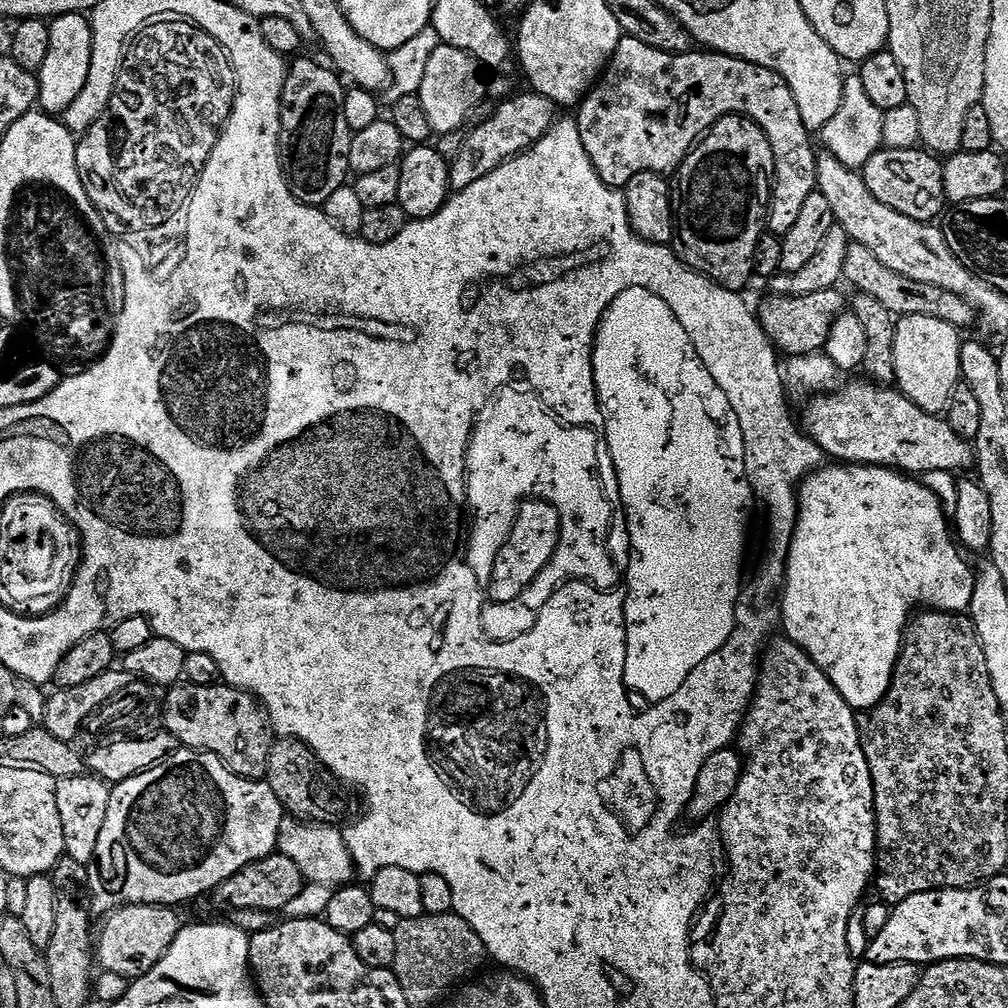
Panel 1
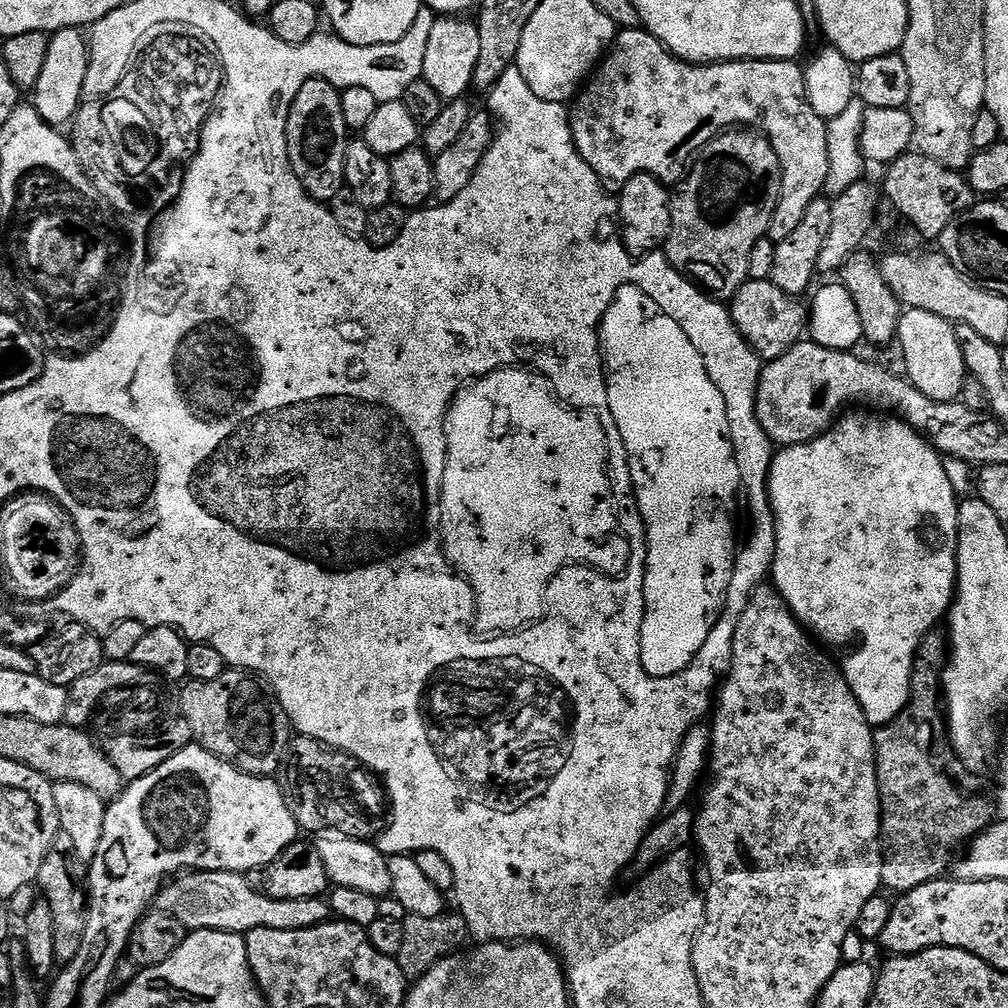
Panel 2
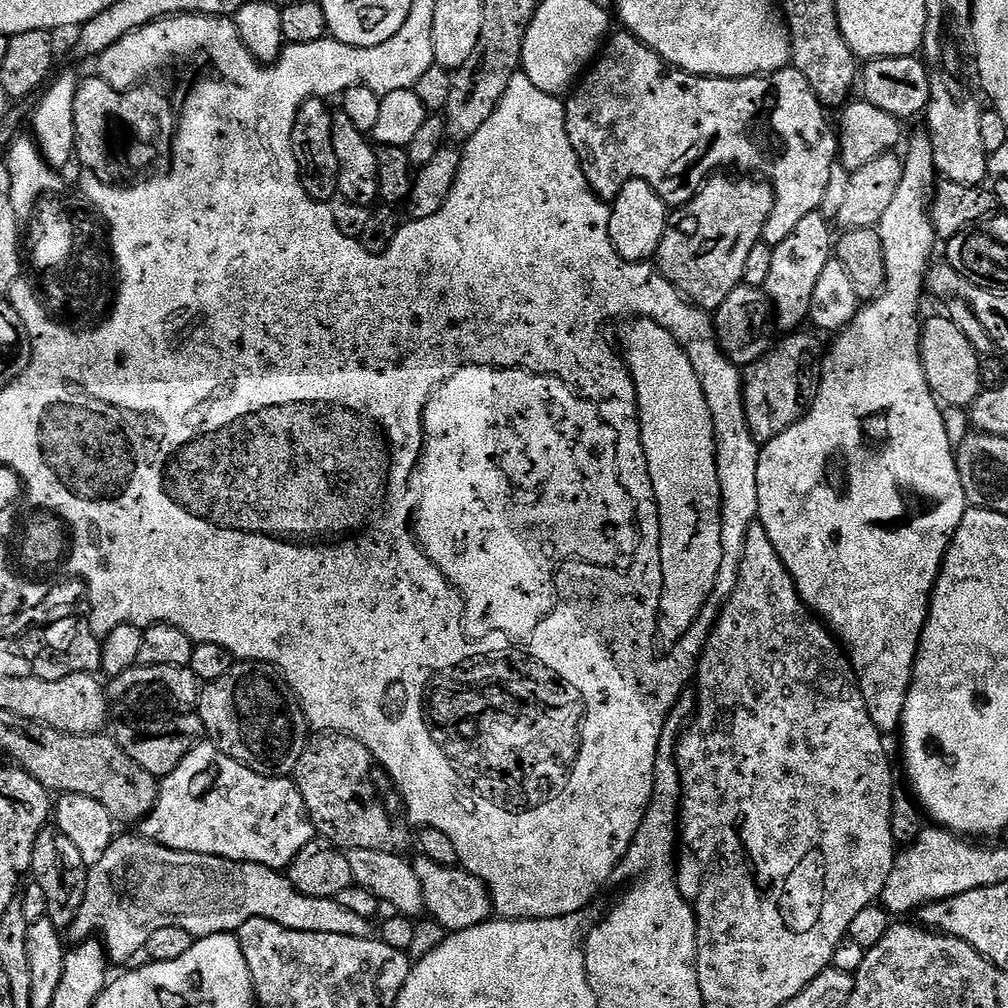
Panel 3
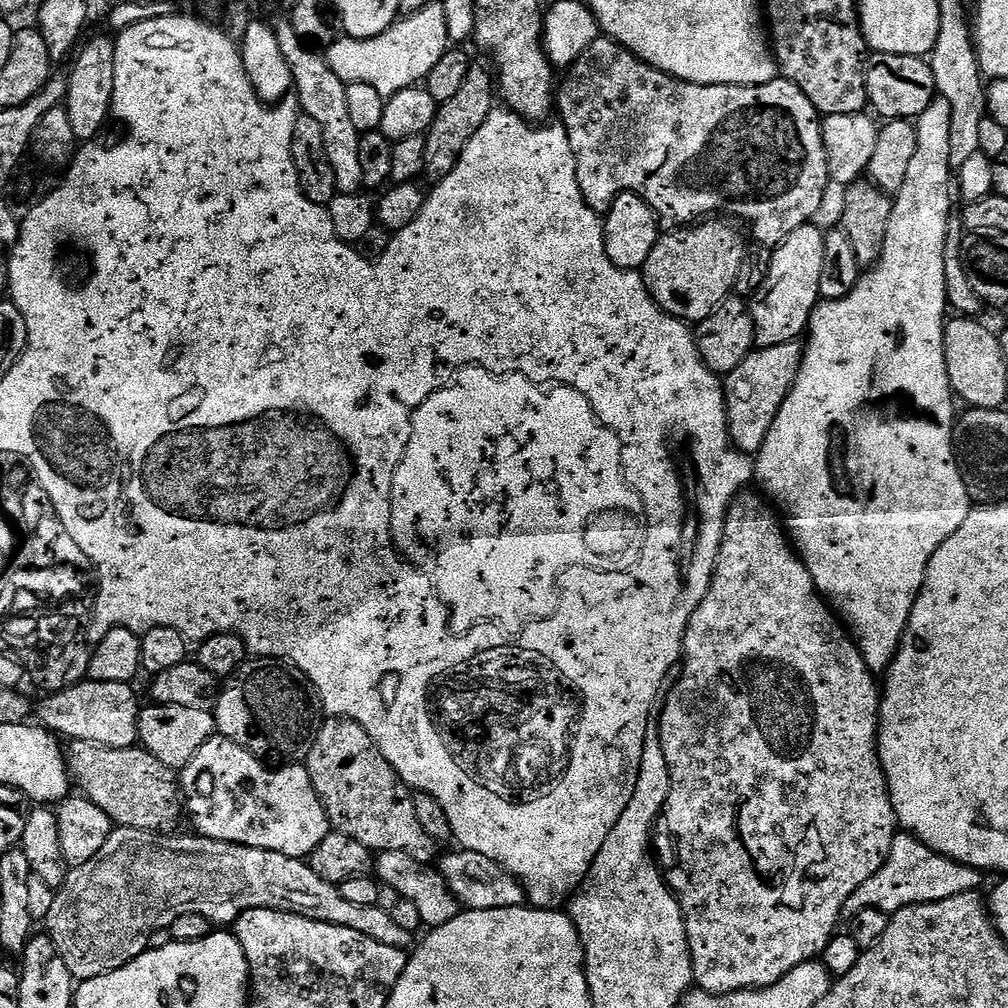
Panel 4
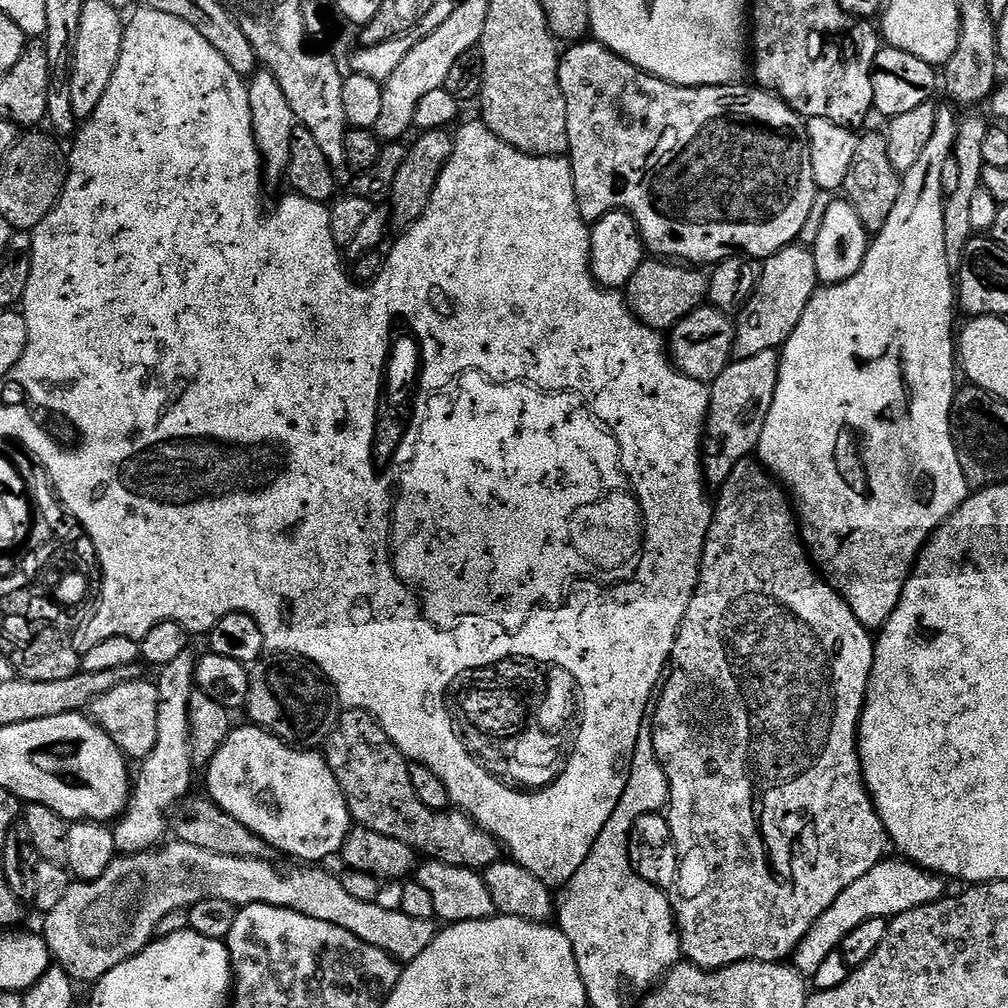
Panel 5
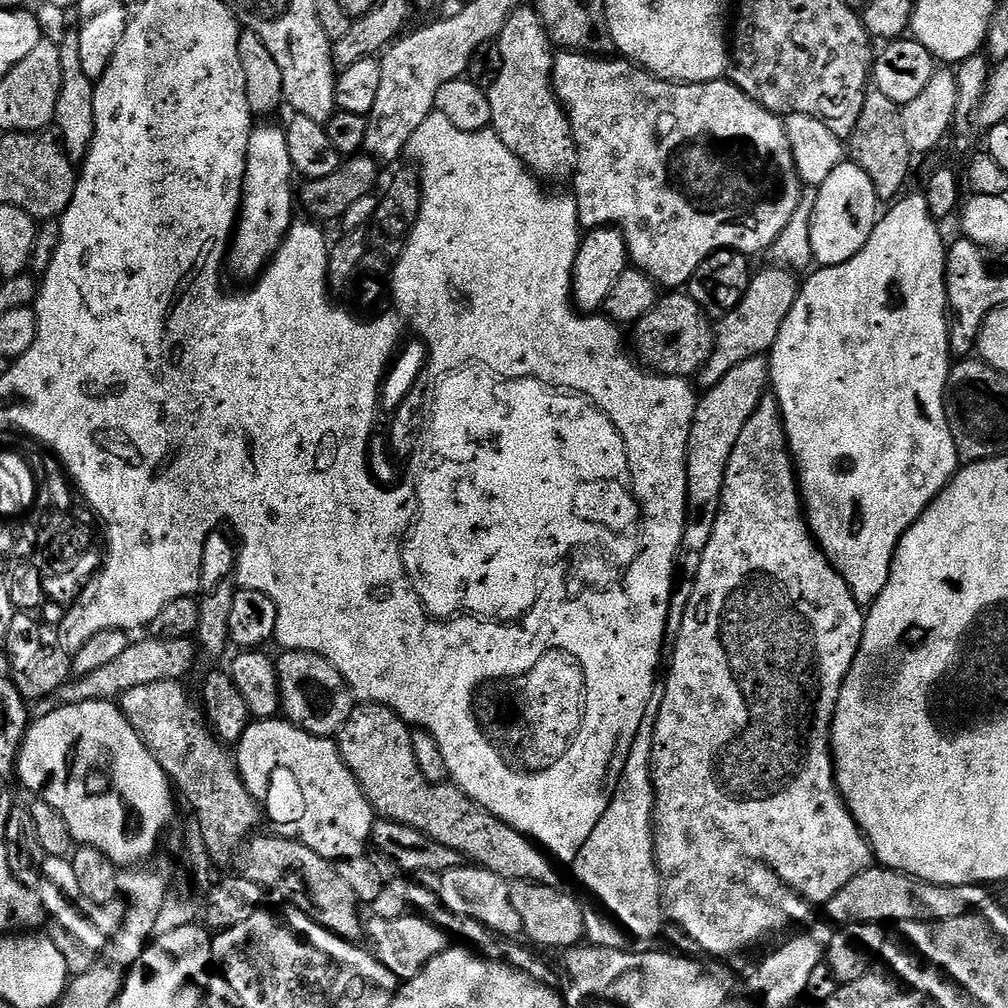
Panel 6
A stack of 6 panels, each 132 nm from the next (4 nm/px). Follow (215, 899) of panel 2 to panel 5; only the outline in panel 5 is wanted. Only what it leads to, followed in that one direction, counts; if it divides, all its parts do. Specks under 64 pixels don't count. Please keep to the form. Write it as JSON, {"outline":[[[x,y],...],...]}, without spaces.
{"outline":[[[179,842],[161,843],[157,847],[144,852],[121,853],[112,860],[104,874],[91,881],[75,881],[71,883],[65,897],[58,902],[53,911],[45,915],[42,935],[47,942],[49,953],[57,965],[66,970],[74,982],[94,984],[114,966],[134,957],[157,935],[156,927],[171,912],[183,913],[193,908],[198,902],[210,898],[222,898],[243,906],[246,904],[270,904],[279,908],[289,908],[298,914],[306,914],[310,918],[318,918],[318,922],[330,922],[350,934],[354,934],[362,942],[382,950],[397,962],[407,962],[418,958],[426,946],[435,938],[437,925],[432,920],[410,918],[405,912],[382,910],[374,902],[358,902],[351,894],[346,894],[346,886],[342,886],[339,875],[331,876],[323,872],[320,866],[292,866],[283,872],[272,865],[271,859],[255,860],[254,858],[238,858],[214,854],[210,850],[202,850],[198,846]]]}

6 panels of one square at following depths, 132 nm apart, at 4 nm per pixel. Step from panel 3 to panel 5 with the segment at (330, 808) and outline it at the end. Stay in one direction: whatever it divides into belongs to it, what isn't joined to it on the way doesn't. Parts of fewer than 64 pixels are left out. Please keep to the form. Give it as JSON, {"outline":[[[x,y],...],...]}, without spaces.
{"outline":[[[350,708],[339,713],[336,727],[326,741],[326,755],[330,770],[334,770],[334,778],[338,778],[338,786],[342,786],[342,794],[348,803],[353,821],[361,828],[369,828],[378,834],[386,834],[386,838],[394,838],[404,844],[405,849],[417,848],[430,860],[440,860],[450,866],[483,870],[496,863],[502,856],[502,845],[494,839],[486,829],[479,825],[465,812],[459,810],[434,810],[422,806],[422,798],[414,794],[414,782],[410,778],[409,761],[400,753],[398,746],[386,734],[386,730],[369,712],[360,708]]]}

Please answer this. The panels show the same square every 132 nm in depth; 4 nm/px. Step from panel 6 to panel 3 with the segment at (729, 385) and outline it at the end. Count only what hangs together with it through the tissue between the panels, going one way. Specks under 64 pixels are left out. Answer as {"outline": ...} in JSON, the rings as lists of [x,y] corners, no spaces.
{"outline":[[[797,330],[777,339],[758,362],[747,365],[742,372],[746,422],[757,445],[770,443],[782,430],[794,426],[816,396],[826,344],[805,330]]]}

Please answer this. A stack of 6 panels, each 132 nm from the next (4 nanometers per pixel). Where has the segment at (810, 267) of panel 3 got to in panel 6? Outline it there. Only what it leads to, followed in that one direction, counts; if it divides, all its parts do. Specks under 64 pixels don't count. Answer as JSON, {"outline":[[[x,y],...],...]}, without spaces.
{"outline":[[[783,266],[771,267],[757,276],[755,273],[749,279],[748,292],[742,302],[738,302],[733,312],[727,313],[715,325],[716,349],[698,373],[701,389],[718,386],[718,382],[722,382],[722,378],[726,378],[726,374],[730,374],[730,370],[738,366],[738,362],[746,362],[755,356],[771,353],[778,338],[778,330],[782,330],[782,322],[786,322],[786,314],[790,314],[790,306],[794,306],[798,291],[797,277],[789,269]]]}

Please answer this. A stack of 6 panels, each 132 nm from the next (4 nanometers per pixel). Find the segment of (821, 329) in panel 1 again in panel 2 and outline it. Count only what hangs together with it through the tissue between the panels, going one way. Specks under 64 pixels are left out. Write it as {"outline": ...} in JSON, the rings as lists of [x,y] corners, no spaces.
{"outline":[[[747,280],[732,295],[730,311],[732,321],[753,352],[757,352],[761,361],[767,362],[774,358],[782,358],[786,350],[800,343],[809,327],[809,309],[800,305],[797,297],[786,294],[771,280]]]}

